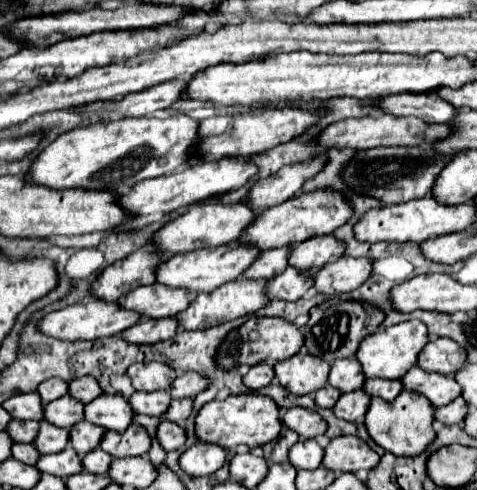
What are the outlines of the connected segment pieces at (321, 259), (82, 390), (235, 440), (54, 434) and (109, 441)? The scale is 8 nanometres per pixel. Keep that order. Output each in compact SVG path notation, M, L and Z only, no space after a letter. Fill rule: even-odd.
M332 234L314 236L292 248L290 264L300 270L304 268L320 270L320 266L326 266L328 262L342 258L342 256L344 256L344 242L336 242Z
M88 376L88 378L76 378L76 380L72 380L72 382L70 382L70 394L72 394L74 398L78 398L80 402L88 404L88 402L92 402L96 396L100 396L102 390L100 390L100 384L98 384L92 376Z
M248 392L240 396L228 396L226 400L212 400L202 406L202 410L196 416L196 436L202 442L220 444L226 450L232 450L240 444L264 446L278 438L280 430L284 428L284 422L280 422L280 408L272 398L264 398L264 394Z
M40 422L40 432L34 440L34 446L40 454L52 454L64 450L68 444L68 430L52 426L50 422Z
M130 424L122 434L116 430L108 430L100 442L100 448L114 458L124 456L142 456L150 450L152 438L148 430L140 424Z

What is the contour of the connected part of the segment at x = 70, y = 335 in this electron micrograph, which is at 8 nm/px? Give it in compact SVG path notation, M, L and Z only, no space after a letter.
M90 298L88 302L80 302L74 306L66 306L62 310L50 312L40 320L40 330L52 338L60 340L96 340L96 338L106 338L106 336L116 336L124 332L126 328L138 324L142 318L136 318L132 310L120 310L116 302L104 302L98 298Z

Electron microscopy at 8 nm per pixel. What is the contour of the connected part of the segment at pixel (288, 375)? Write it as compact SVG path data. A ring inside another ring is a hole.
M306 350L294 354L292 358L274 364L278 382L294 394L312 394L326 386L330 364L322 358L308 354Z

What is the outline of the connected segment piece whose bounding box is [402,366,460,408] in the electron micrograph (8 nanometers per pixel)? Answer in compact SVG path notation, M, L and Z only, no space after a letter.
M414 366L412 370L408 370L408 374L402 378L402 384L404 384L404 390L424 394L434 408L446 406L448 402L460 396L460 384L452 376L424 372L420 370L420 366Z

